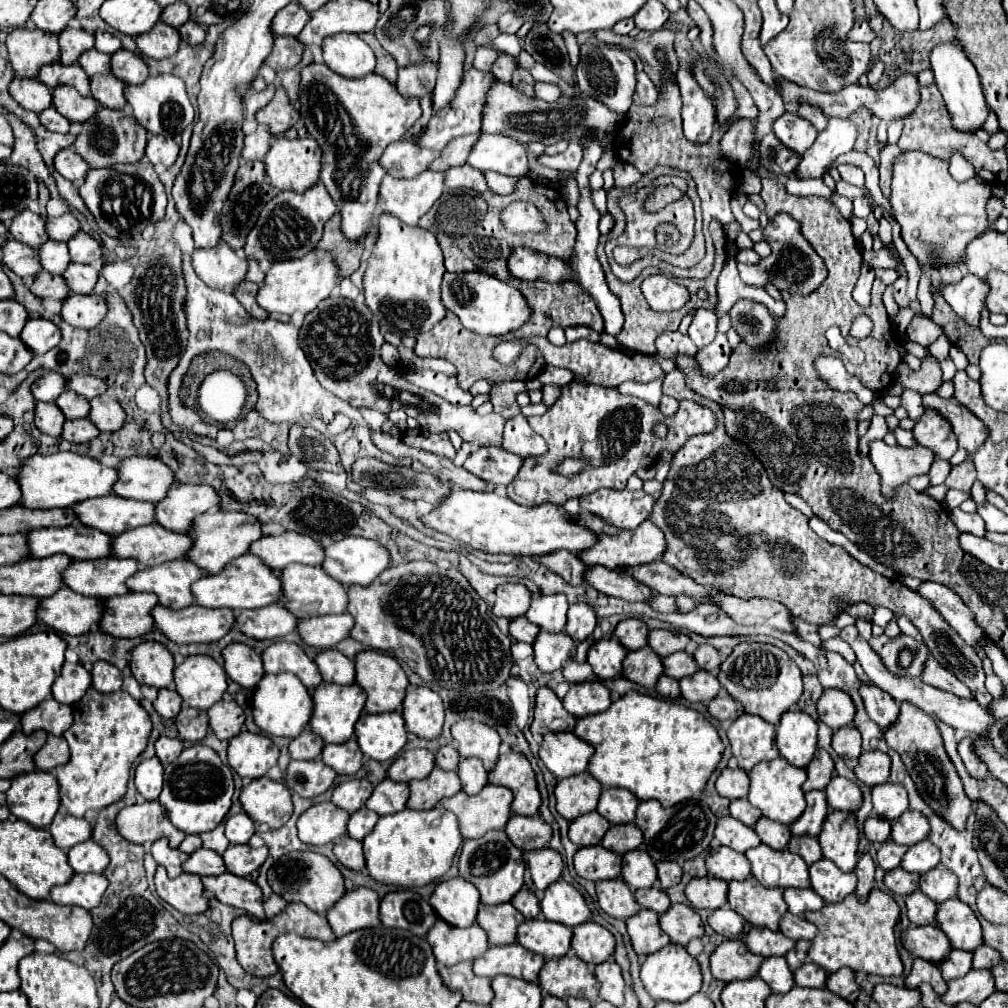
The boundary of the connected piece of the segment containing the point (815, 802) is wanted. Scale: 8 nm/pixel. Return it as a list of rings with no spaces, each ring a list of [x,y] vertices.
[[[811,790],[805,794],[805,800],[807,800],[807,808],[801,814],[801,818],[797,818],[791,824],[791,834],[795,834],[795,836],[805,836],[805,834],[819,836],[823,822],[829,814],[829,804],[827,804],[825,792]]]

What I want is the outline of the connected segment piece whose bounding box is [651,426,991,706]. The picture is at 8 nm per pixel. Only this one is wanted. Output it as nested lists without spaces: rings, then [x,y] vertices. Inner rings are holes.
[[[725,426],[713,434],[689,438],[677,456],[673,456],[651,520],[667,538],[663,562],[687,574],[697,584],[721,590],[711,594],[711,602],[737,624],[767,624],[793,632],[791,614],[815,626],[829,624],[843,606],[837,598],[845,598],[845,604],[881,604],[899,616],[905,612],[921,632],[931,656],[965,682],[977,702],[983,706],[991,704],[991,696],[985,690],[981,658],[943,620],[933,602],[903,586],[899,580],[885,578],[861,566],[839,546],[813,534],[807,516],[785,502],[783,492],[773,486],[749,446],[729,436]]]

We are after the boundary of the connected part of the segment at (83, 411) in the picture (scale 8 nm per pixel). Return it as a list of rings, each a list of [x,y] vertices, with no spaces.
[[[65,390],[65,394],[61,394],[61,398],[57,400],[57,406],[61,408],[61,412],[65,414],[67,420],[75,420],[75,418],[85,418],[89,416],[89,400],[85,396],[75,394],[73,390]]]

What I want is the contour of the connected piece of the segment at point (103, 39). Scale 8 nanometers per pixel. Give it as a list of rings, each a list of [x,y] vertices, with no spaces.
[[[97,30],[95,32],[95,48],[105,54],[115,54],[117,50],[121,50],[121,42],[115,34],[109,34],[105,30]]]

